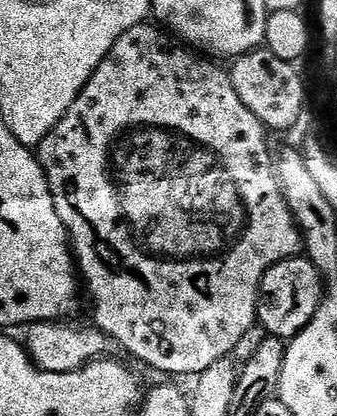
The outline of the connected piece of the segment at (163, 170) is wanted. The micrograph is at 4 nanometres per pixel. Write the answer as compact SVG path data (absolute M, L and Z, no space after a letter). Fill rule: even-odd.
M150 26L128 29L128 33L116 41L106 60L98 66L96 73L92 73L88 85L84 85L76 97L72 109L64 113L56 129L52 129L52 133L48 133L48 137L44 137L44 141L36 148L36 154L38 164L46 174L56 213L60 213L60 221L64 221L66 234L70 236L77 274L84 284L85 294L86 291L90 294L90 307L94 310L93 326L112 337L119 348L123 352L127 351L132 358L163 371L166 374L163 376L197 377L204 369L208 369L208 365L216 365L216 361L233 356L242 338L256 327L258 290L264 273L272 269L272 261L278 262L278 257L292 259L301 256L304 248L302 235L294 224L278 184L276 163L272 151L270 155L270 143L266 140L268 128L258 120L256 113L252 113L252 109L248 109L248 105L244 105L244 101L240 101L240 93L236 93L232 85L229 70L225 66L217 67L214 64L217 62L199 57L193 50L179 45L165 30ZM228 213L230 217L250 219L246 235L234 241L236 245L232 253L222 251L222 217L228 217Z

